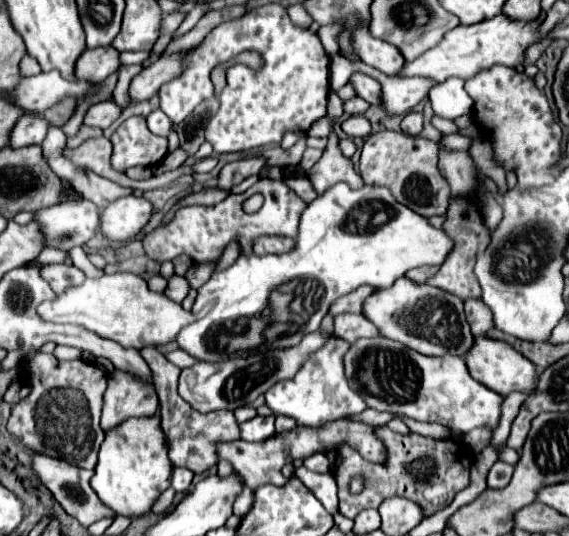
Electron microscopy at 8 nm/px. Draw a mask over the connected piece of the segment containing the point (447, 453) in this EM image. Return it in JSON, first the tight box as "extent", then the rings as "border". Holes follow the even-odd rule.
{"extent":[333,426,473,518],"border":[[[375,426],[375,436],[383,440],[383,446],[387,448],[387,460],[383,464],[369,464],[355,452],[355,448],[337,448],[337,454],[341,458],[337,470],[333,472],[338,486],[338,509],[345,518],[355,518],[363,508],[377,508],[381,500],[389,496],[405,496],[425,508],[425,514],[433,514],[445,506],[449,506],[455,498],[455,494],[469,486],[469,474],[473,464],[473,452],[469,460],[469,448],[463,442],[457,442],[453,438],[427,438],[417,432],[409,434],[397,434],[389,430],[387,426]],[[353,474],[365,476],[365,490],[363,494],[349,494],[347,482]]]}

